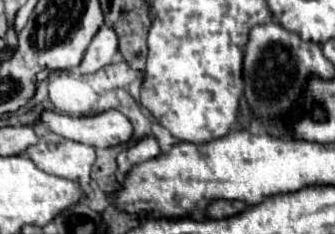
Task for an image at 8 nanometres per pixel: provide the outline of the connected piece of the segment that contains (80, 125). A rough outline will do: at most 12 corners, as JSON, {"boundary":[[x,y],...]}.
{"boundary":[[119,110],[97,116],[43,112],[55,134],[95,148],[129,142],[133,124]]}

